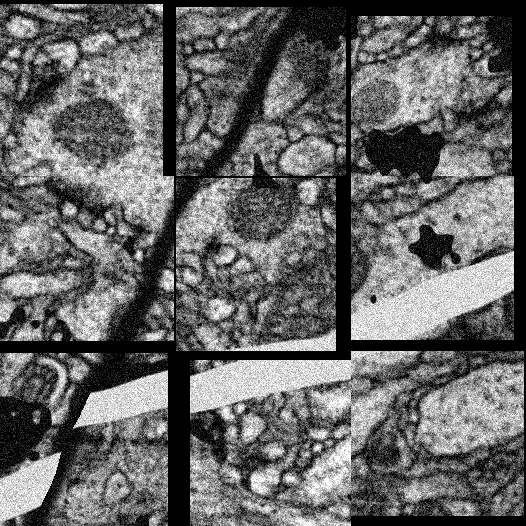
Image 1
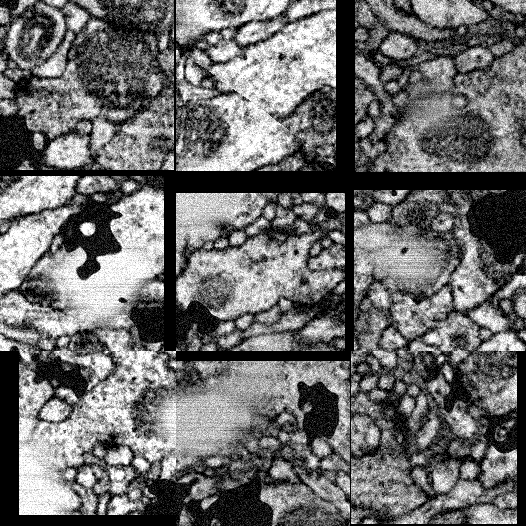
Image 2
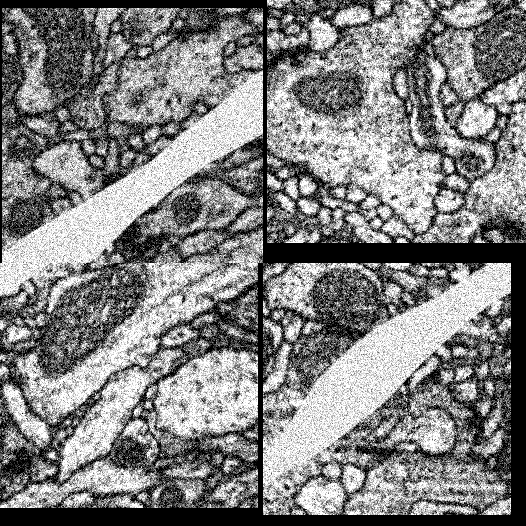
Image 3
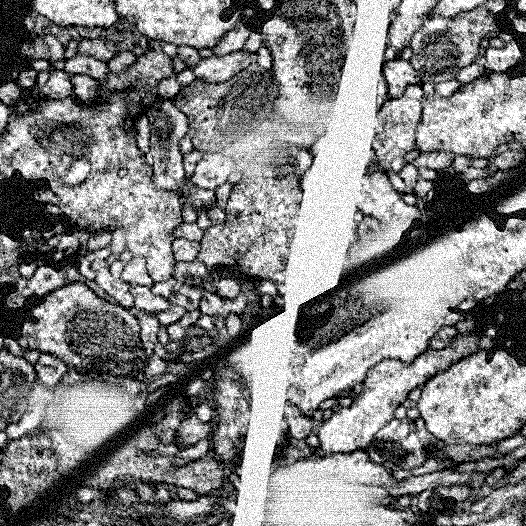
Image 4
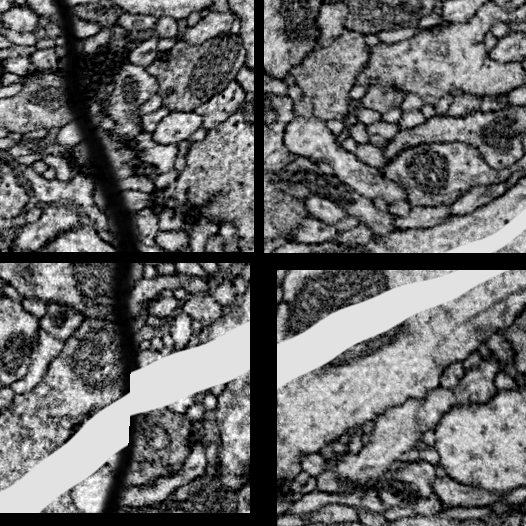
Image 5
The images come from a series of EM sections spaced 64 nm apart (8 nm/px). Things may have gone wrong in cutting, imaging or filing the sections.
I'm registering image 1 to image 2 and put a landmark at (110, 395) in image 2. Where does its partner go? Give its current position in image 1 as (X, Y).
(210, 196)

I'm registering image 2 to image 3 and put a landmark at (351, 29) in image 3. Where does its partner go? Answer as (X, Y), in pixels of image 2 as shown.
(471, 77)

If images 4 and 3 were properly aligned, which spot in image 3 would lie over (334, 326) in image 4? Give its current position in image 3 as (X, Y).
(73, 343)

